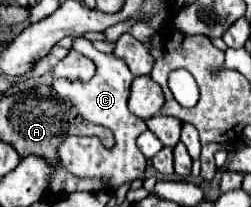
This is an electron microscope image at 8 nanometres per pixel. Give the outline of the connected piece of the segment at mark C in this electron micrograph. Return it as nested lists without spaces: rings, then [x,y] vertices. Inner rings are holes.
[[[82,37],[74,40],[72,48],[91,59],[97,65],[97,73],[89,81],[55,79],[53,87],[61,97],[69,99],[87,121],[109,127],[115,135],[115,147],[105,149],[101,145],[101,141],[95,137],[67,137],[59,147],[59,159],[61,159],[61,165],[69,173],[73,173],[77,177],[101,177],[107,181],[107,185],[109,185],[107,189],[115,191],[125,181],[135,181],[135,179],[143,177],[145,163],[147,163],[147,159],[143,157],[143,153],[135,145],[137,135],[147,131],[147,125],[143,119],[135,117],[127,109],[127,97],[129,97],[129,87],[133,83],[133,73],[129,71],[125,61],[121,61],[115,55],[107,55],[107,53],[97,51],[91,42]],[[85,47],[87,47],[87,51],[85,51]]]

